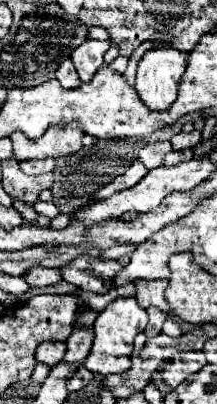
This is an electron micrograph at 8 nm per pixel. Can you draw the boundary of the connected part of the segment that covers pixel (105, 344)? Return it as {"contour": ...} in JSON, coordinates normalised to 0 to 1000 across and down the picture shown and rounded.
{"contour":[[[548,735],[521,750],[502,750],[456,785],[438,790],[438,844],[419,859],[410,884],[392,889],[392,913],[410,913],[438,928],[512,928],[512,923],[567,923],[604,908],[604,874],[613,874],[613,839],[631,824],[650,824],[677,804],[677,775],[631,750],[622,735]]]}

